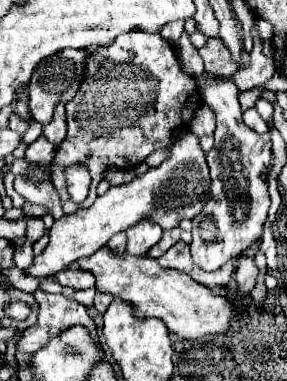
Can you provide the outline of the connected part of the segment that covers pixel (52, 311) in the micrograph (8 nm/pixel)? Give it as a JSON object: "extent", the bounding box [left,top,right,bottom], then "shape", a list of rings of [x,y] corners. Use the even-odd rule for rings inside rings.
{"extent":[16,289,94,363],"shape":[[[42,289],[34,291],[34,297],[40,303],[40,313],[38,313],[36,325],[22,331],[20,343],[16,347],[18,363],[28,363],[34,351],[38,351],[42,345],[48,343],[50,337],[68,329],[70,325],[80,323],[94,331],[94,321],[88,315],[86,307],[76,303],[74,299],[68,299],[64,295],[52,295]]]}

